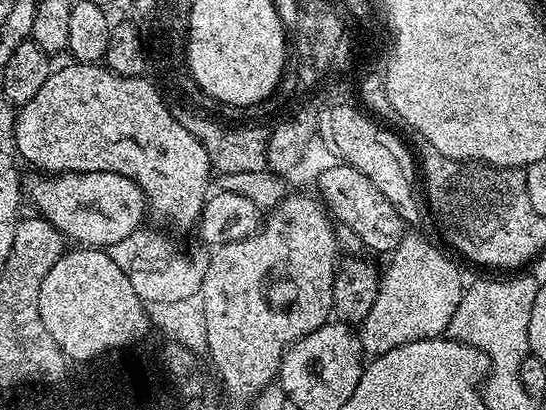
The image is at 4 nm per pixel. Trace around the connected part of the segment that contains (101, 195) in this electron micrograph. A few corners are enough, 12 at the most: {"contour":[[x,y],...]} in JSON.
{"contour":[[116,172],[34,175],[26,191],[67,240],[106,249],[147,201]]}

